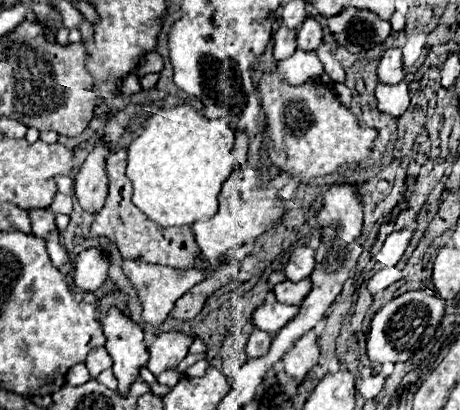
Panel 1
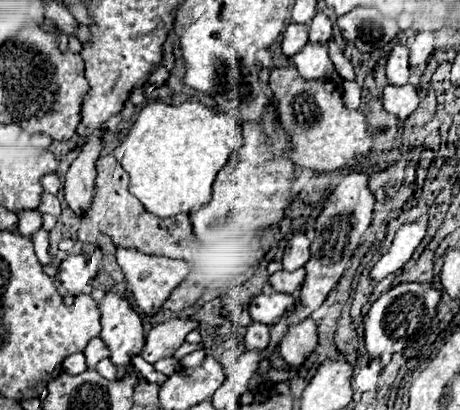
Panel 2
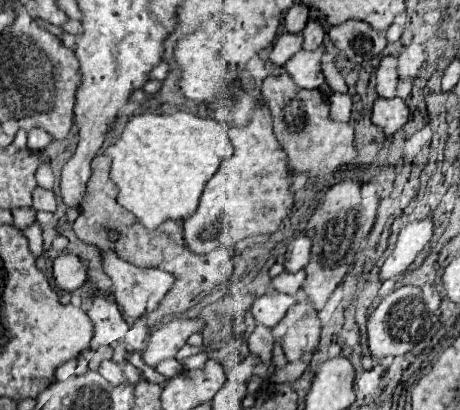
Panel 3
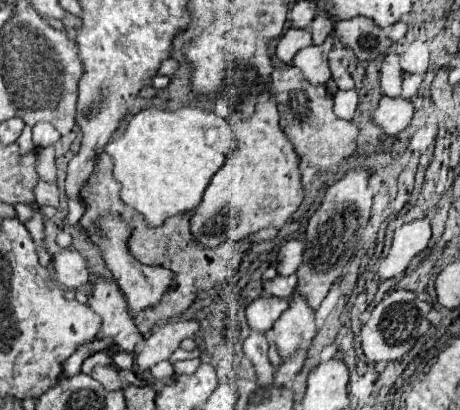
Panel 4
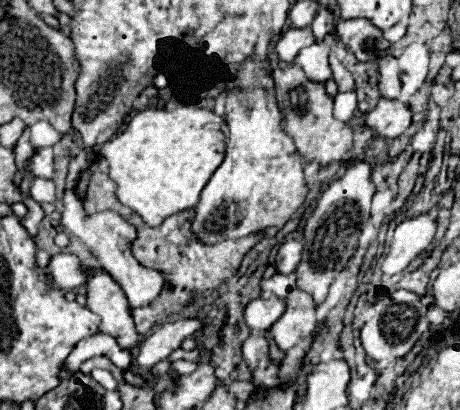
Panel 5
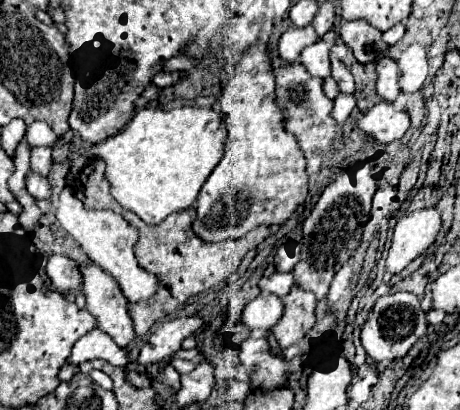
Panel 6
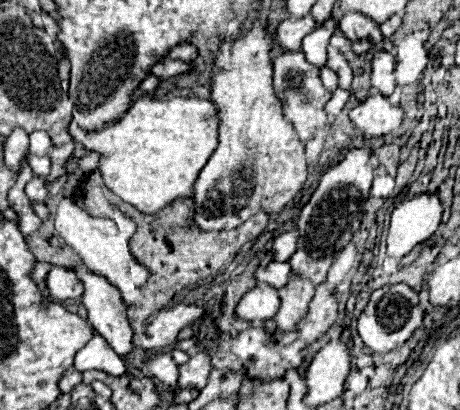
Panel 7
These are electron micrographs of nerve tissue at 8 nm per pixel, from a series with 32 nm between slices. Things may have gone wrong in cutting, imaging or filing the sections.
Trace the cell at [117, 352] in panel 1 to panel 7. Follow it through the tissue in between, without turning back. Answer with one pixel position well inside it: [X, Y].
[107, 313]

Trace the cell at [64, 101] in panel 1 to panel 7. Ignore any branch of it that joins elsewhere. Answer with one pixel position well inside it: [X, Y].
[29, 87]

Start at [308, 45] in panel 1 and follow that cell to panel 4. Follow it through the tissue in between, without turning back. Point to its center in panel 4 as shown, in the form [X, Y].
[321, 28]

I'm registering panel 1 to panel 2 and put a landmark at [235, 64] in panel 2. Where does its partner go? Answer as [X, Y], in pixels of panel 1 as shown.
[226, 66]

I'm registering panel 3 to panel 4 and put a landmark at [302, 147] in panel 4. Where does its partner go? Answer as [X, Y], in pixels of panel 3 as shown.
[296, 151]

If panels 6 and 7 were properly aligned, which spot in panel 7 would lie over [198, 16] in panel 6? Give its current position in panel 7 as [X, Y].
[195, 6]

